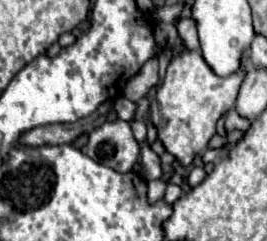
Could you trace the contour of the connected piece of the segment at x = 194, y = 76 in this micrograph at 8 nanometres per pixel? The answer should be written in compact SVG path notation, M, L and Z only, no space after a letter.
M193 52L193 64L187 64L187 70L181 72L181 80L163 80L157 90L157 108L149 108L147 120L157 128L157 140L163 142L165 150L175 156L175 160L187 168L197 154L201 154L209 140L215 136L215 122L219 116L235 106L237 92L245 72L245 60L241 70L235 76L219 78L201 58L199 52Z

